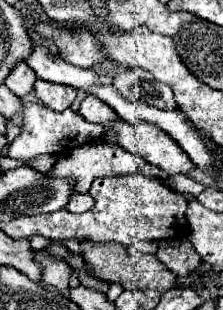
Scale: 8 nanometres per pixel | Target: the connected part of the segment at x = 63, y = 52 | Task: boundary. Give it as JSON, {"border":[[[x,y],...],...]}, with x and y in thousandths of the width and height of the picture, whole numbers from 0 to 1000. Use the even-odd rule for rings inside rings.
{"border":[[[170,71],[152,84],[152,97],[188,123],[233,129],[260,155],[260,181],[323,213],[413,219],[413,213],[475,194],[475,181],[457,168],[457,148],[422,123],[422,110],[395,103],[395,97],[314,103],[296,90],[251,90],[215,71]]]}

